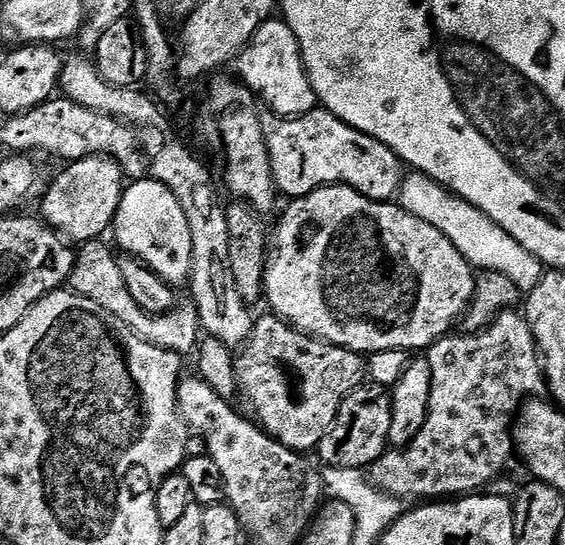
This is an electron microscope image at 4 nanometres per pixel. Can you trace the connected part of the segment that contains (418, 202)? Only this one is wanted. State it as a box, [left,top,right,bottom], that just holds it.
[396,171,543,291]

